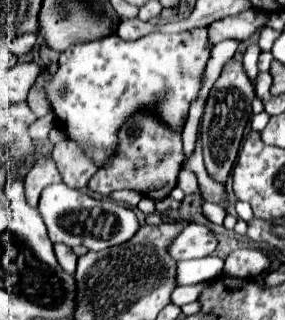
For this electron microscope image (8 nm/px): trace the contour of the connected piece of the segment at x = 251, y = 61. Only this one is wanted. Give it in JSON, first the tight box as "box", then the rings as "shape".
{"box":[244,44,260,80],"shape":[[[248,44],[246,50],[244,50],[244,68],[246,68],[246,74],[250,74],[250,78],[254,80],[254,76],[258,74],[258,68],[256,68],[256,62],[258,62],[258,56],[260,56],[260,46],[258,44]]]}

